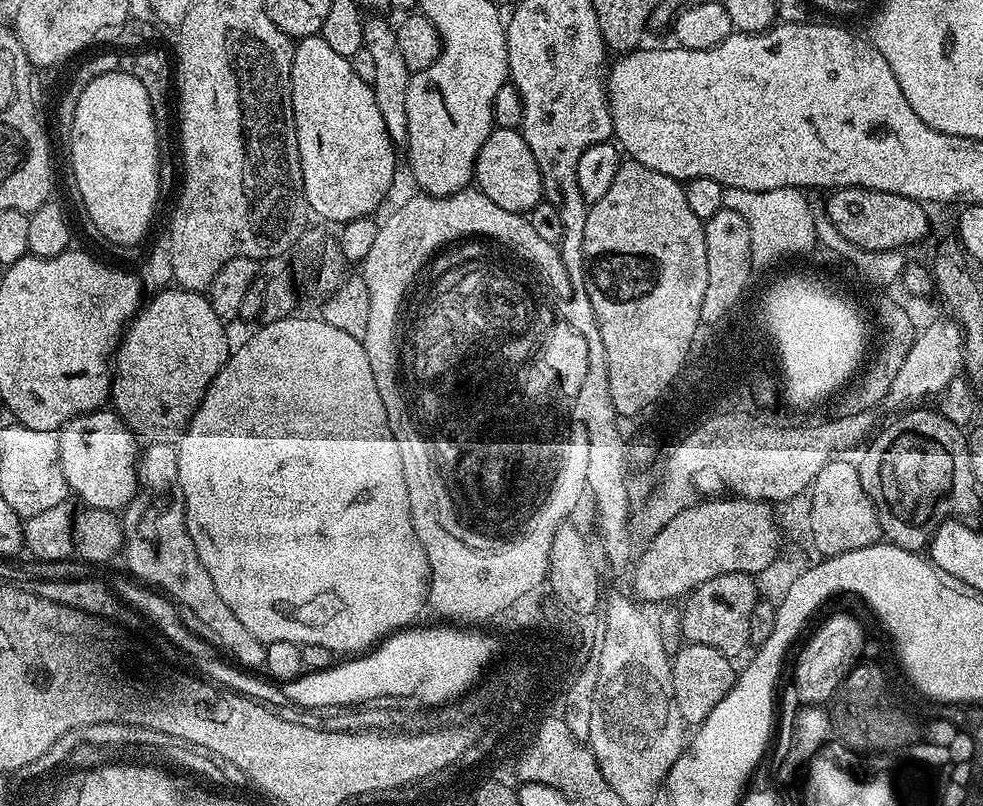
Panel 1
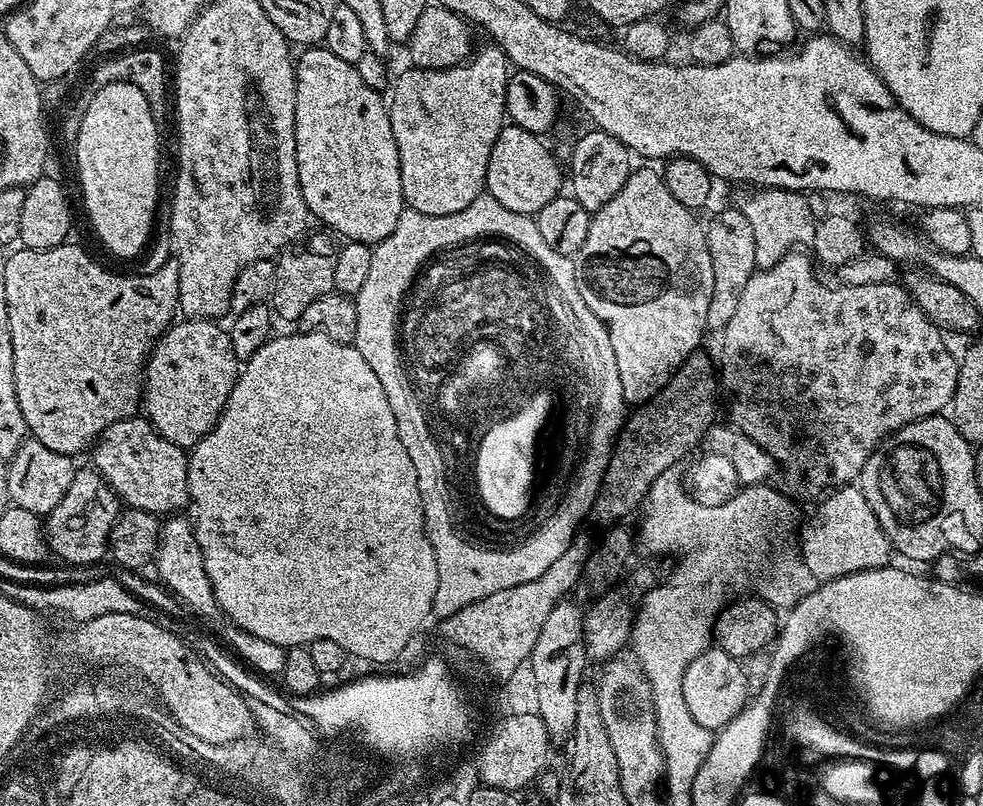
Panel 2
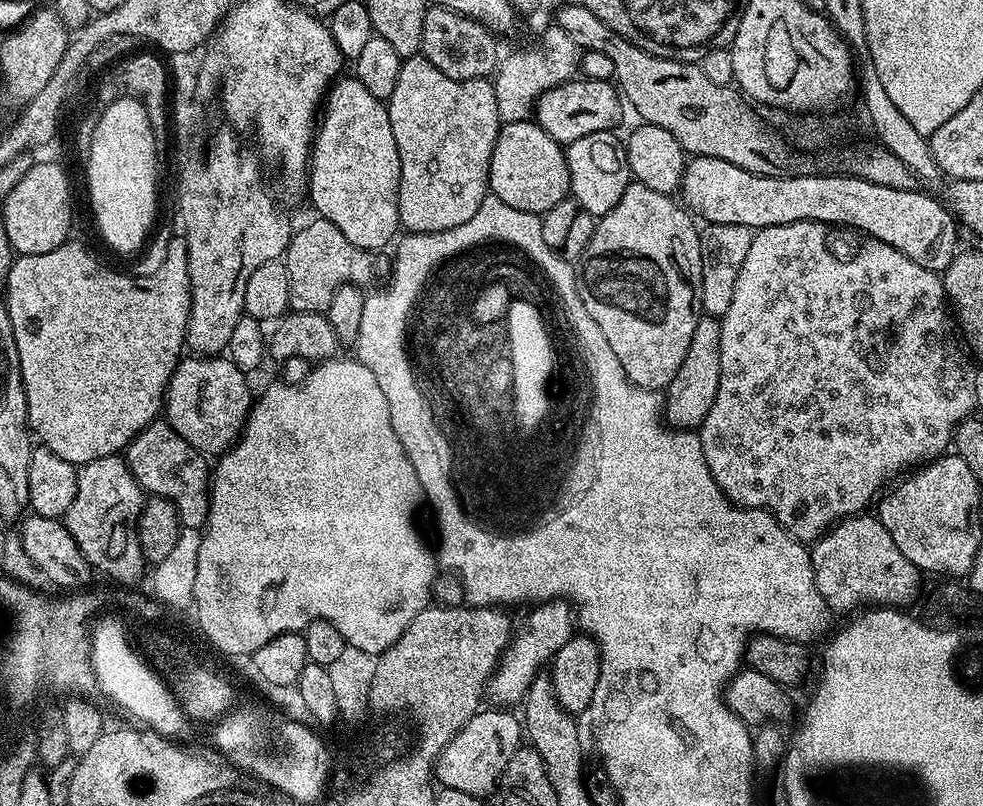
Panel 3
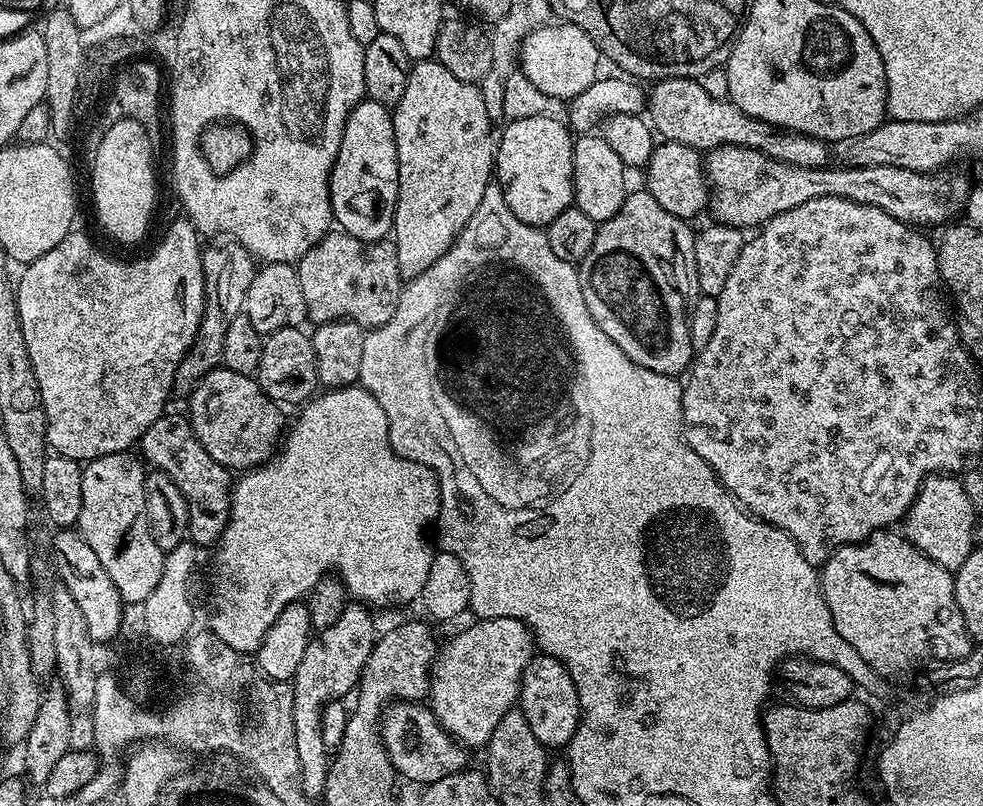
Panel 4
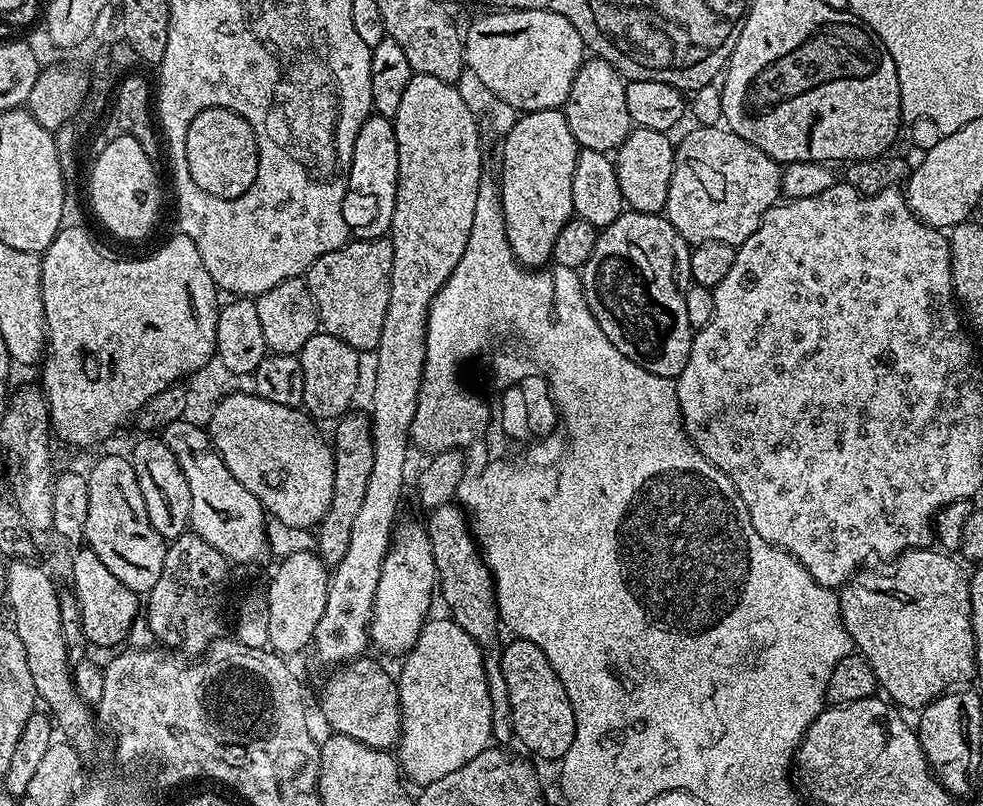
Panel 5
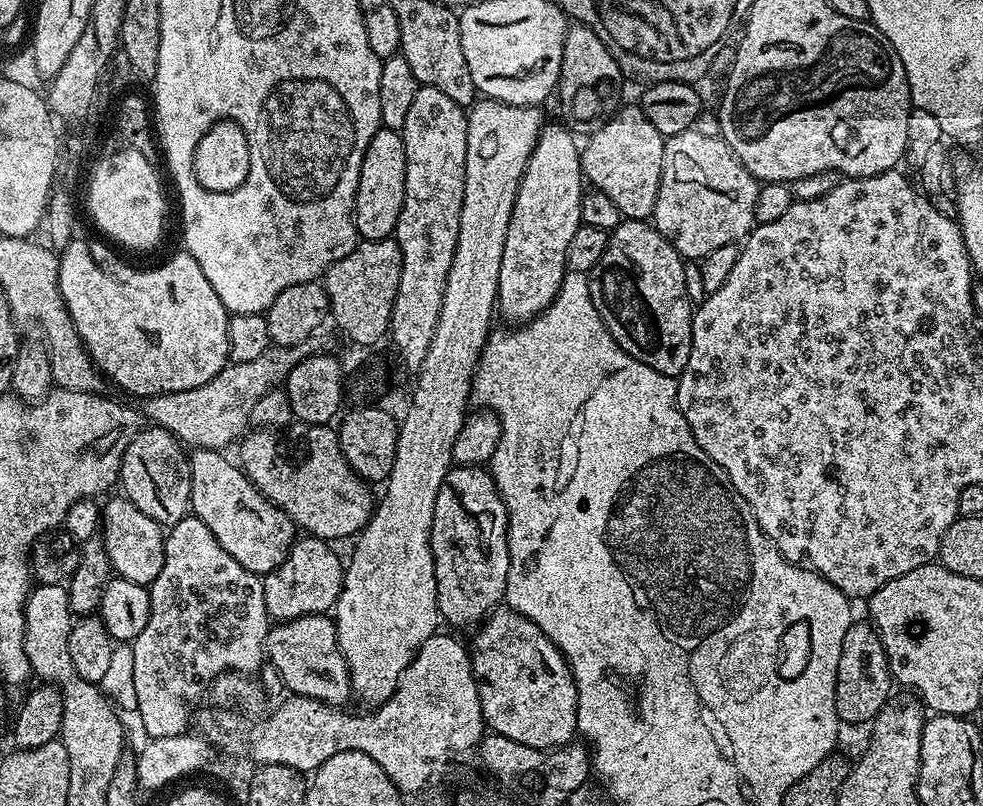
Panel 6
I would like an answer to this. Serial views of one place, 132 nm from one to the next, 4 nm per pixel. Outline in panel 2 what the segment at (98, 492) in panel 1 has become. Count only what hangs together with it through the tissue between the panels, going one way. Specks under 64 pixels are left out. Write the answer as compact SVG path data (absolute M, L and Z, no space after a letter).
M143 415L128 416L111 424L92 445L91 456L91 467L127 507L157 514L180 514L189 507L188 452L162 438L152 421Z

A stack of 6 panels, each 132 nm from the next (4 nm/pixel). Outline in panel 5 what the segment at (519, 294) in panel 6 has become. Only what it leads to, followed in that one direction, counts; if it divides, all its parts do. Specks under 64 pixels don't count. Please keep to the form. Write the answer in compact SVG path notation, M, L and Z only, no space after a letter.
M547 108L537 112L526 112L519 119L506 132L508 137L504 140L504 165L500 168L500 176L498 172L498 191L504 211L506 238L516 255L516 261L525 268L539 270L552 260L552 251L554 244L558 242L558 234L561 233L562 226L566 226L566 222L574 216L572 187L578 145L574 134L570 134L568 120L561 109Z

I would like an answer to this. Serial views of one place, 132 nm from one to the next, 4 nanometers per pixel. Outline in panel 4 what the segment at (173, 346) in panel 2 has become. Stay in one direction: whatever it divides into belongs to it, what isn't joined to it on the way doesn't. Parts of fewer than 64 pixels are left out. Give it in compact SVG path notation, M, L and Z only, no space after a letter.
M223 366L198 382L186 404L186 415L197 442L214 462L229 470L251 470L271 460L286 428L286 420L284 424L284 416L280 413L283 412L281 405L270 399L252 376L238 374Z

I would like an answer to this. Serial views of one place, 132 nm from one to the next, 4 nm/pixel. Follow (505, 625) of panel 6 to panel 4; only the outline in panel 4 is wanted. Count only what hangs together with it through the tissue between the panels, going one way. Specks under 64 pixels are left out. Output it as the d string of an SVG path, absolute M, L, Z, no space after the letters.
M533 655L520 679L518 708L523 712L526 722L530 722L534 738L538 738L538 742L548 750L567 746L580 725L578 690L562 662L558 662L553 656Z

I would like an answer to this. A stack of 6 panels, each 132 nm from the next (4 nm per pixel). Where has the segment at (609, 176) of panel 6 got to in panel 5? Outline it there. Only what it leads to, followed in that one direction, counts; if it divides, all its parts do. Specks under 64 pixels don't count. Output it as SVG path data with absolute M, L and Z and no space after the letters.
M633 127L630 135L616 149L614 163L618 174L618 186L624 195L625 205L631 211L657 214L664 212L676 157L672 138L667 132Z

